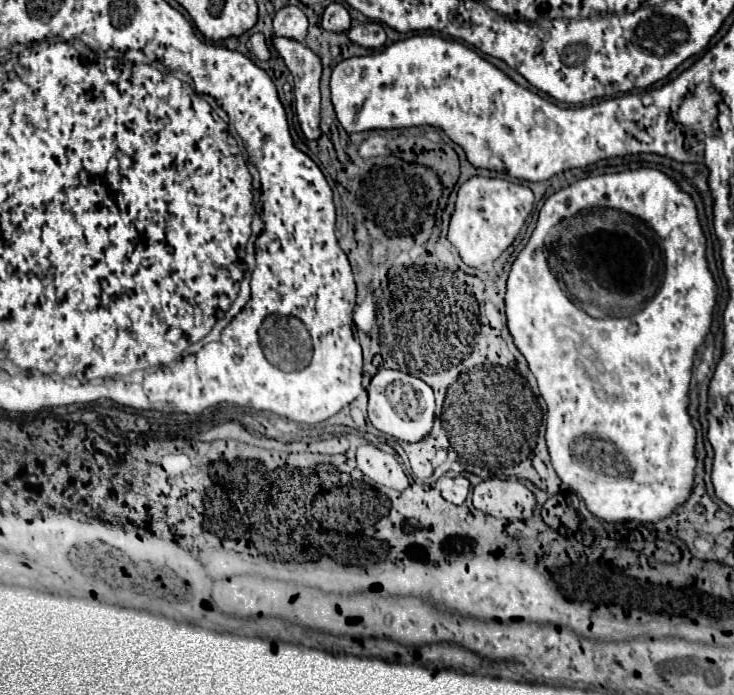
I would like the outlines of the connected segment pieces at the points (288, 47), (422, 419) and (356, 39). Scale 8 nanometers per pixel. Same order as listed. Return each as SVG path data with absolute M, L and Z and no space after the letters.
M273 38L275 50L285 60L289 72L295 78L295 100L297 100L297 120L307 140L319 140L319 78L321 60L305 44L289 38Z
M379 370L369 384L369 420L371 424L397 440L405 442L419 442L433 426L433 412L435 412L435 398L431 388L409 374L399 370Z
M367 22L367 24L355 24L347 32L349 40L361 48L381 48L385 44L385 30L377 22Z

